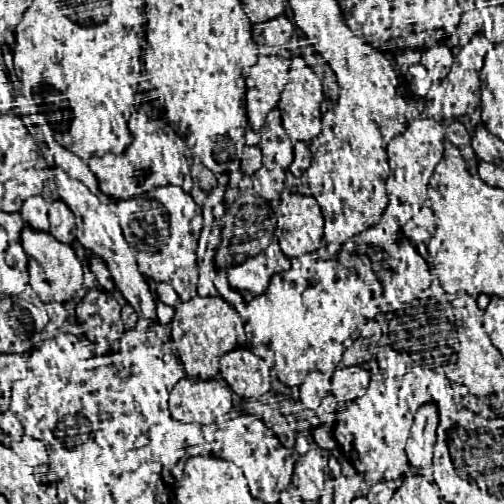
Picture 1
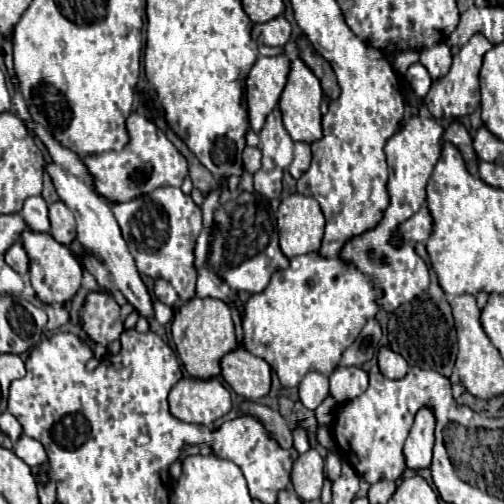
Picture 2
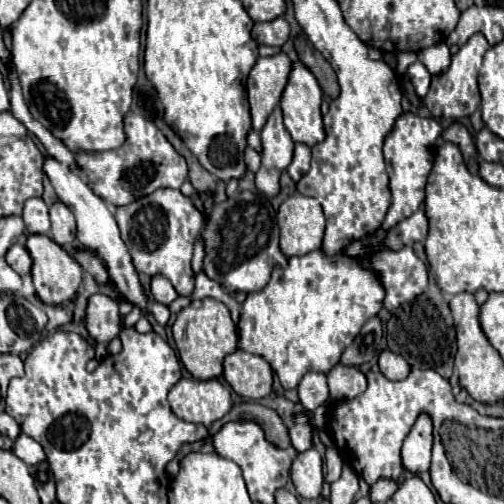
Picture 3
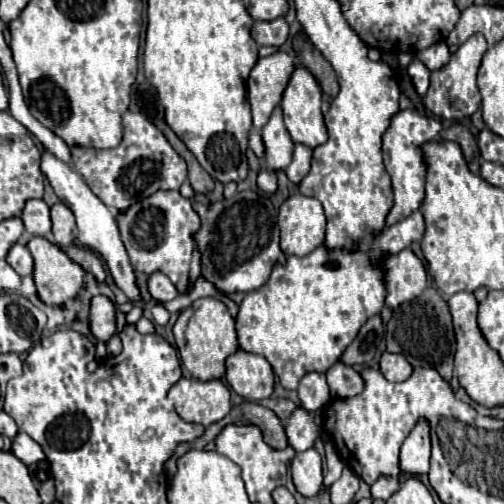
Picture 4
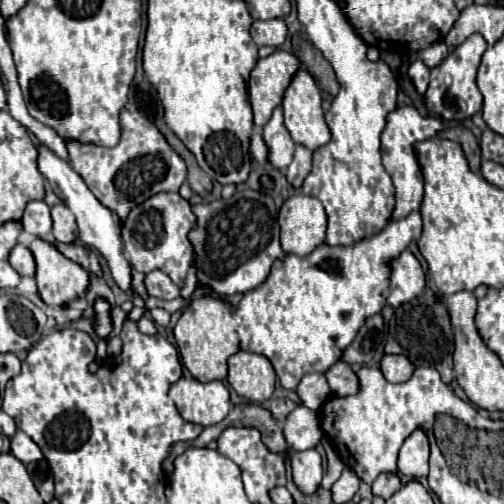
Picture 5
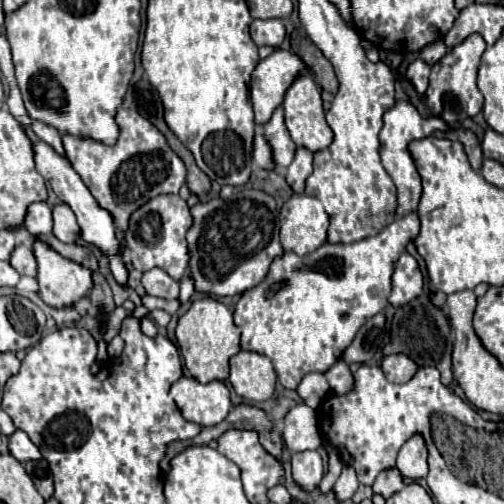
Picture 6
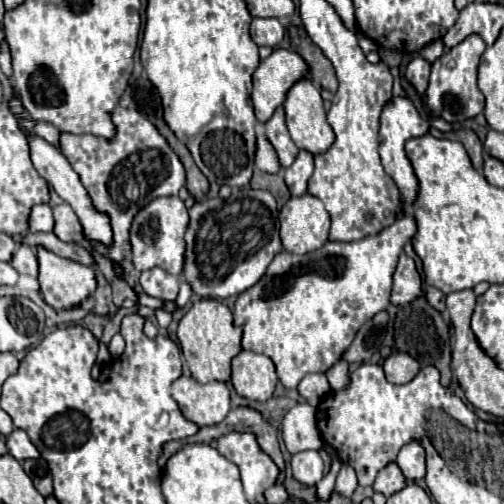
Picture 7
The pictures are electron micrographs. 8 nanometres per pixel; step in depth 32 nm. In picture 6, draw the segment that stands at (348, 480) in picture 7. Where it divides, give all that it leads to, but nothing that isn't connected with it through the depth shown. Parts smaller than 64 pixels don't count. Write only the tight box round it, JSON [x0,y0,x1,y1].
[334,466,358,500]

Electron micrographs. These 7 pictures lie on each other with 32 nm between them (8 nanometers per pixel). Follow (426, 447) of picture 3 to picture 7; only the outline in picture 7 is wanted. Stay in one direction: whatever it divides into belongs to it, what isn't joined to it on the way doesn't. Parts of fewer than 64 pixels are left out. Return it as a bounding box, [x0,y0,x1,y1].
[396,442,426,480]

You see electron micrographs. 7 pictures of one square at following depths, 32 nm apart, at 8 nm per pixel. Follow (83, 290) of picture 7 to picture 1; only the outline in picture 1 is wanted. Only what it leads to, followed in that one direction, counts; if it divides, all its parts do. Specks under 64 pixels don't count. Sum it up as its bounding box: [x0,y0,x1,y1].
[22,226,84,304]

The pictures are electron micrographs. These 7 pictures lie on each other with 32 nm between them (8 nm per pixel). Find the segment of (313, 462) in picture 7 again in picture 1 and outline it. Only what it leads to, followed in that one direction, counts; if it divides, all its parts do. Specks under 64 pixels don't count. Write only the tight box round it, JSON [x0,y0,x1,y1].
[292,450,328,502]

